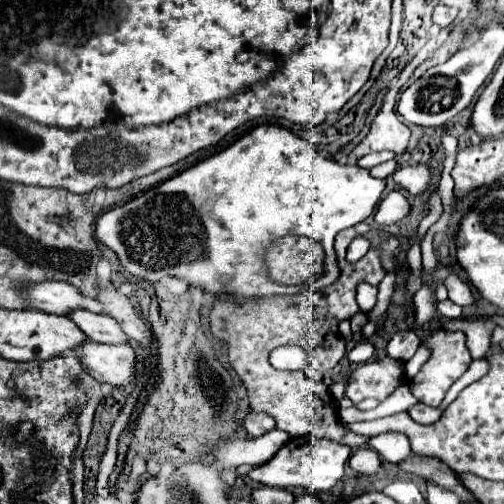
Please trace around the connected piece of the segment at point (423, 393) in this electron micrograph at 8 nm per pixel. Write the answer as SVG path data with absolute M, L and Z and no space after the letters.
M440 330L428 336L422 344L430 350L430 360L426 360L420 368L420 372L410 380L410 392L416 396L418 402L424 402L428 406L440 406L442 398L446 396L448 388L468 370L472 358L466 348L466 336L464 332L450 332L450 330Z

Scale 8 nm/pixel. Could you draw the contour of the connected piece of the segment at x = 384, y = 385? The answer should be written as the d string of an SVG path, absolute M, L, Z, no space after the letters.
M384 358L382 362L366 362L356 366L346 382L346 396L352 402L362 402L374 398L378 402L386 400L404 378L404 364L394 358Z

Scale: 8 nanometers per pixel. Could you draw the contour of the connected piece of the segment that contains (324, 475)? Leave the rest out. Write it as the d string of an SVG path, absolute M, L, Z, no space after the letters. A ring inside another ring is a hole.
M316 434L290 438L280 448L278 454L270 458L266 464L258 466L258 482L274 488L300 486L322 496L322 494L328 494L336 486L336 482L340 482L340 478L344 476L344 460L348 460L348 456L350 456L348 446L328 438L320 438ZM280 456L286 456L286 458L280 458Z

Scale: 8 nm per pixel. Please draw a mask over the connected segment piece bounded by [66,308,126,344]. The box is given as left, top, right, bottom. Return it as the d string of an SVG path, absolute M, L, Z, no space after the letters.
M70 310L66 314L92 342L102 342L102 344L124 344L126 334L120 330L118 322L110 318L108 314L96 314L88 310Z

